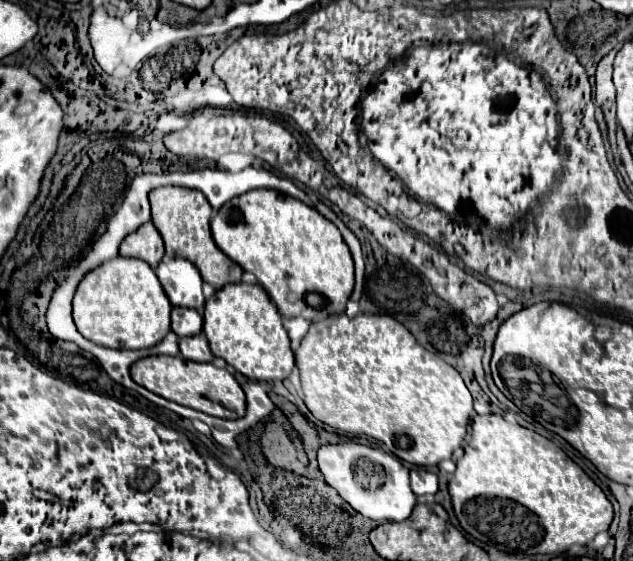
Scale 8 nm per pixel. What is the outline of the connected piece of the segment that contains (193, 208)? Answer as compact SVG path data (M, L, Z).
M157 187L149 193L151 201L151 213L153 213L153 225L163 237L165 253L169 257L183 257L191 261L199 271L203 281L213 285L215 289L221 289L229 283L239 283L243 269L231 261L213 241L211 237L211 215L213 207L209 201L205 201L205 195L197 189L181 189L181 187Z

